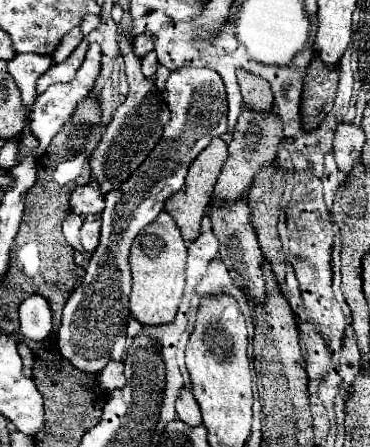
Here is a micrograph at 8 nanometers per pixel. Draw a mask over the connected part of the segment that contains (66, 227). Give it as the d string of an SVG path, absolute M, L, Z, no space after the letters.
M71 213L67 219L65 219L65 223L63 223L63 235L65 235L65 239L74 250L79 251L86 258L90 258L91 255L87 253L83 247L81 247L80 242L80 229L81 225L83 225L83 219L79 217L79 215L75 215L75 213Z

